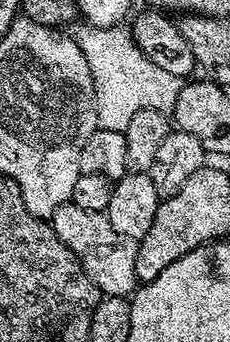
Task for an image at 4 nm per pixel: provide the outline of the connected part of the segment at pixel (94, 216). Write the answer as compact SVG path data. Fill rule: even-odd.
M72 203L61 205L52 217L54 233L74 257L80 262L84 274L103 297L129 297L139 287L140 281L136 274L136 254L138 245L124 234L116 234L112 222L105 212L80 210L80 206Z

